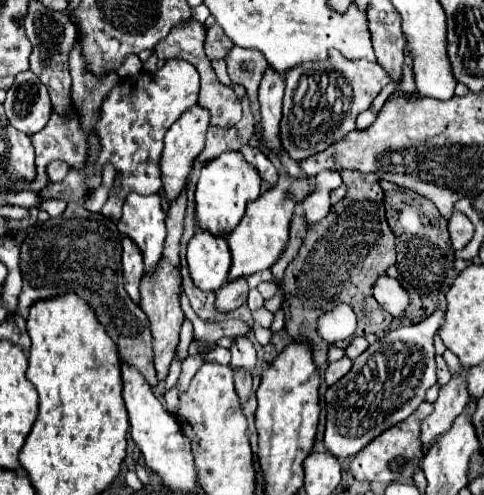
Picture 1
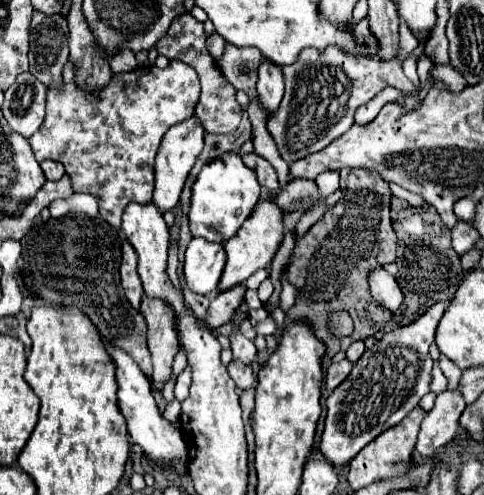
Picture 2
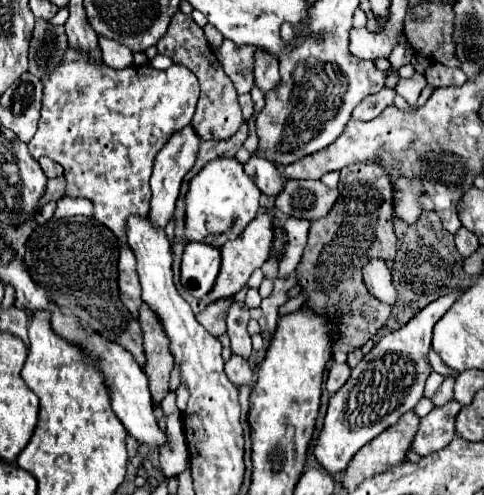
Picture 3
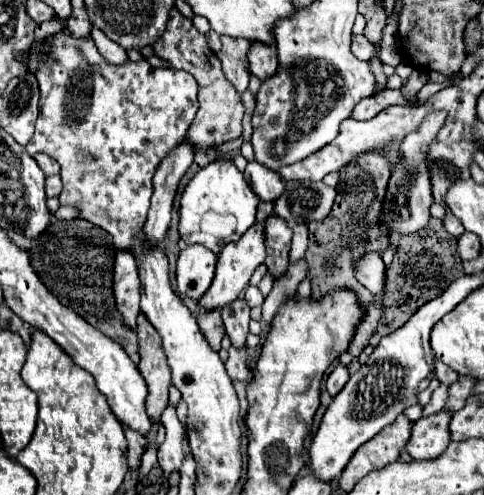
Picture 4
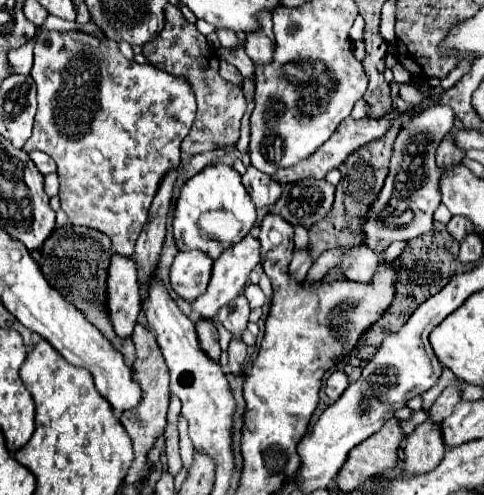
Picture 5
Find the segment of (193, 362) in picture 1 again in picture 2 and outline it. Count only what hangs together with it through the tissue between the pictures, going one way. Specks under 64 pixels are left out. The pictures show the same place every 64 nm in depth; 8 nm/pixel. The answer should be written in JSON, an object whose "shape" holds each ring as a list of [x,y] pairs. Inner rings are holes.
{"shape":[[[184,368],[184,372],[176,380],[176,398],[178,398],[178,402],[188,398],[188,388],[190,388],[190,370]]]}

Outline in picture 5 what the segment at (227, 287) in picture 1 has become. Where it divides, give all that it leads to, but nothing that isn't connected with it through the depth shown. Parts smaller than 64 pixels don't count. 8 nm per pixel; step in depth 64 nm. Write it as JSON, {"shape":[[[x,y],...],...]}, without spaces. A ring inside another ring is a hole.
{"shape":[[[200,320],[196,322],[196,334],[200,340],[200,348],[204,350],[204,354],[212,360],[218,362],[220,358],[220,346],[218,346],[218,332],[212,320]]]}

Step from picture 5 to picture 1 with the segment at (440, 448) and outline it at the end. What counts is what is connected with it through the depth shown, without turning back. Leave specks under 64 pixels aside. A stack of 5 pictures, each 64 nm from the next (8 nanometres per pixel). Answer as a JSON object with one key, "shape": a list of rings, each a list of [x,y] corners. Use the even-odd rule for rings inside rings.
{"shape":[[[466,370],[460,376],[454,376],[446,386],[440,388],[432,414],[422,420],[420,440],[422,440],[424,454],[436,442],[436,438],[442,436],[442,432],[448,432],[448,428],[452,428],[452,420],[460,416],[460,412],[464,410],[464,404],[468,404]]]}

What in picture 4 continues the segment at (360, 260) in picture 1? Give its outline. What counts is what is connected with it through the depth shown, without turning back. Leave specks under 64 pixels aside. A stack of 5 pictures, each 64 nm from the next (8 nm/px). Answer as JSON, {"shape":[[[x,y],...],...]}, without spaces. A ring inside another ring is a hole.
{"shape":[[[366,152],[364,156],[358,156],[356,160],[352,160],[352,164],[346,164],[340,170],[340,182],[336,186],[338,196],[332,212],[322,222],[308,224],[310,244],[306,250],[306,262],[310,268],[308,276],[312,278],[312,296],[320,298],[330,290],[350,288],[360,296],[360,300],[368,308],[366,316],[362,318],[350,342],[348,352],[352,356],[360,356],[360,352],[368,346],[368,340],[374,334],[382,316],[382,298],[376,298],[362,284],[358,284],[358,280],[354,278],[354,264],[360,260],[360,256],[368,252],[384,252],[390,246],[390,240],[384,238],[378,228],[388,178],[390,178],[390,164],[388,160],[384,160],[384,154]]]}

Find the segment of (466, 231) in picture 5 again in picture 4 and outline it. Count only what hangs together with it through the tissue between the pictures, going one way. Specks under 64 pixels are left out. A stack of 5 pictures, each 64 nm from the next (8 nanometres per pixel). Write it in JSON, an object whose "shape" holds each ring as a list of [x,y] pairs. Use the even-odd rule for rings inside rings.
{"shape":[[[452,212],[446,214],[446,218],[444,218],[444,228],[446,228],[454,238],[458,238],[458,236],[464,232],[464,226],[452,216]]]}

